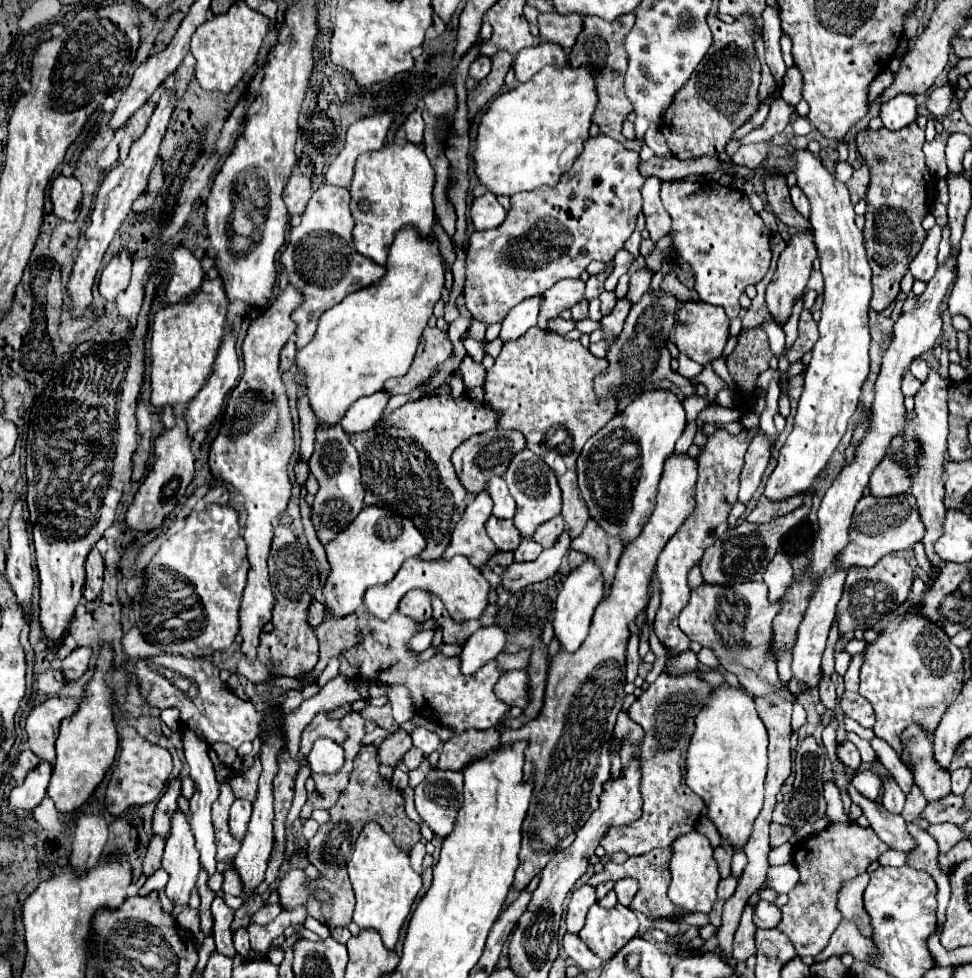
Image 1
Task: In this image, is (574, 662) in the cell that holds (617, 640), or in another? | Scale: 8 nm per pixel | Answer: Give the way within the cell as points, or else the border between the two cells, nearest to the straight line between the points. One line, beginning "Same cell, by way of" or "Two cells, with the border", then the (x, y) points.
Same cell, by way of (582, 656)

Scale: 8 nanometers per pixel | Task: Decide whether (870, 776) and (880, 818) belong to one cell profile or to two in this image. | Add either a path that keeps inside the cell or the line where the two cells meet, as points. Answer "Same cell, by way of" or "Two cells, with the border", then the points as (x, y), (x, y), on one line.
Two cells, with the border (851, 782), (853, 782), (854, 787), (864, 797), (870, 798), (871, 800), (877, 800)

